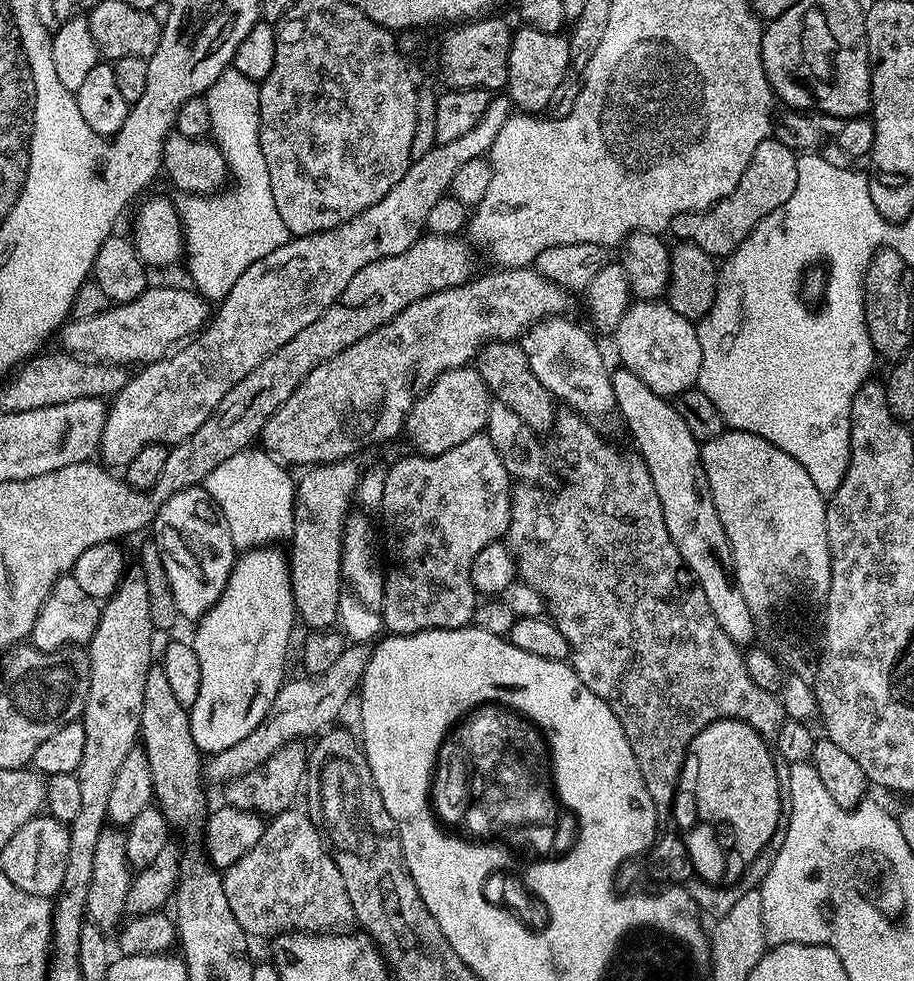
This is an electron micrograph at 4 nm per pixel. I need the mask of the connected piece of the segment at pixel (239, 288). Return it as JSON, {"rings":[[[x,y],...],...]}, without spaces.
{"rings":[[[493,95],[486,106],[486,114],[482,114],[474,130],[466,130],[466,134],[462,134],[462,138],[454,138],[454,142],[437,143],[430,154],[422,154],[420,160],[413,160],[404,177],[374,206],[337,228],[289,239],[278,250],[266,254],[266,258],[254,262],[254,266],[250,266],[250,270],[246,270],[246,274],[242,274],[242,278],[238,278],[238,282],[230,286],[230,294],[219,301],[217,308],[220,309],[211,313],[208,323],[195,336],[164,359],[143,365],[137,371],[140,373],[137,376],[135,373],[126,387],[118,395],[111,397],[107,405],[108,417],[104,419],[104,429],[100,435],[99,459],[109,469],[123,470],[137,456],[138,450],[146,450],[146,446],[175,446],[190,438],[190,434],[194,434],[194,430],[198,430],[198,426],[202,426],[202,422],[206,422],[206,418],[214,414],[222,398],[230,394],[233,386],[242,382],[242,378],[246,378],[246,374],[250,374],[254,366],[270,358],[274,350],[286,346],[286,342],[290,342],[294,334],[306,330],[310,322],[317,320],[340,297],[342,290],[346,290],[350,278],[354,278],[354,274],[358,274],[362,266],[370,266],[370,262],[402,254],[402,250],[410,250],[410,246],[414,246],[414,242],[425,235],[426,218],[430,215],[434,202],[438,202],[438,198],[442,198],[451,189],[454,174],[458,174],[458,170],[466,162],[487,157],[494,146],[494,138],[498,138],[502,126],[506,126],[513,114],[514,105],[507,95]]]}

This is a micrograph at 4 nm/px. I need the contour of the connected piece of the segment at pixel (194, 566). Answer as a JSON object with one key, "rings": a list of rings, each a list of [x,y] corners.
{"rings":[[[202,486],[178,490],[158,510],[150,525],[156,544],[164,559],[174,590],[177,613],[191,622],[199,621],[218,602],[222,590],[236,565],[238,550],[230,538],[230,526],[222,518],[220,508]]]}

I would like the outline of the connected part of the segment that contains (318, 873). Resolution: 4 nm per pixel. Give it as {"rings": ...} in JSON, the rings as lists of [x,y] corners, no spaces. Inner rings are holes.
{"rings":[[[289,810],[279,812],[265,823],[262,838],[238,862],[223,869],[224,893],[226,902],[230,902],[230,910],[234,910],[234,918],[243,926],[249,937],[275,937],[277,934],[291,932],[331,932],[343,929],[353,923],[350,894],[346,894],[346,882],[342,882],[342,874],[338,874],[338,866],[334,862],[324,837],[316,821],[307,811]]]}

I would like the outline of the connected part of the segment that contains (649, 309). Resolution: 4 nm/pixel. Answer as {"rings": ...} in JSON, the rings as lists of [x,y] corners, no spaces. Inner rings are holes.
{"rings":[[[636,300],[629,303],[614,333],[619,363],[628,368],[650,390],[665,398],[675,398],[688,388],[697,387],[702,366],[702,342],[698,342],[696,324],[682,318],[667,302]]]}

